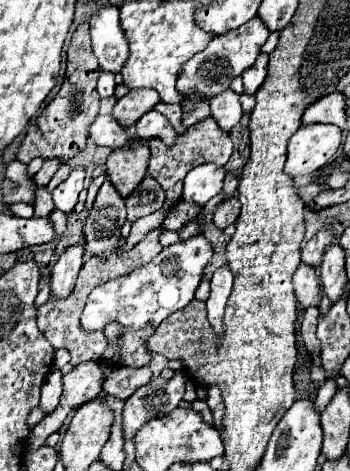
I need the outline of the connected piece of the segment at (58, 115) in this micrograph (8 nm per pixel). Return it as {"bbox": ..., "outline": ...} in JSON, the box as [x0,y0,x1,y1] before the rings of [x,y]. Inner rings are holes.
{"bbox":[17,23,101,163],"outline":[[[81,23],[75,29],[67,49],[65,81],[59,93],[53,97],[53,101],[41,111],[35,123],[27,129],[27,135],[17,151],[17,161],[31,163],[35,157],[43,157],[43,159],[59,159],[61,163],[67,163],[71,157],[79,155],[85,149],[85,143],[89,139],[89,127],[99,113],[99,101],[101,101],[97,93],[99,73],[101,67],[91,49],[89,23]]]}

